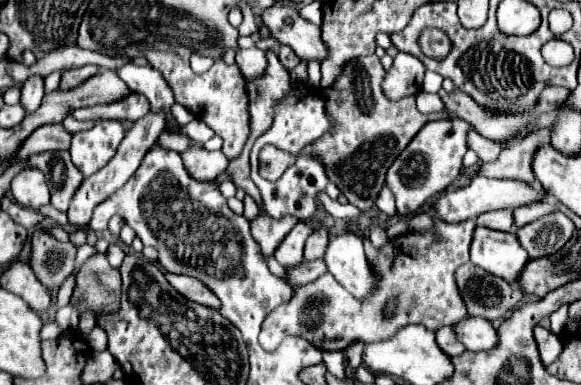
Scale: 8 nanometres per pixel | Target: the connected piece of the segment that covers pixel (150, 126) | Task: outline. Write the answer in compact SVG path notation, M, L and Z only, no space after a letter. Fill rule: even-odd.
M149 111L143 119L135 121L131 125L131 129L125 133L125 139L121 141L115 157L99 171L99 173L93 173L91 177L83 179L81 187L77 189L77 193L73 195L71 199L71 205L67 209L67 215L69 215L69 223L75 225L75 227L85 227L89 223L89 217L95 209L97 203L105 201L105 197L109 197L109 193L117 191L121 185L125 185L125 181L129 181L129 177L137 171L143 155L149 151L149 147L157 141L157 137L161 135L161 131L165 129L165 123L167 123L167 115L165 111Z

